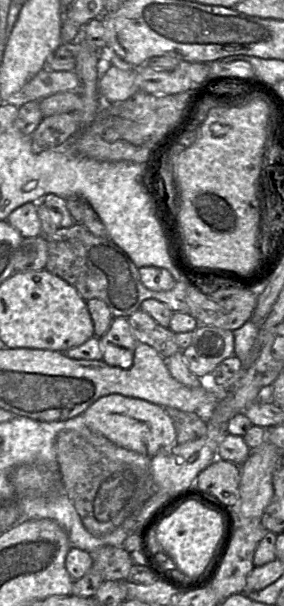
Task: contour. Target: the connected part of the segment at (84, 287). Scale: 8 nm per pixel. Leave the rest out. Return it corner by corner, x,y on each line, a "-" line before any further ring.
82,224
59,228
54,233
44,236
48,246
45,269
76,288
85,301
93,298
104,301
113,317
128,318
146,299
156,299
166,304
173,312
190,314
190,307
187,304
188,282
186,279
177,281
175,286
168,291
148,289
140,279
139,268
109,237
95,236

